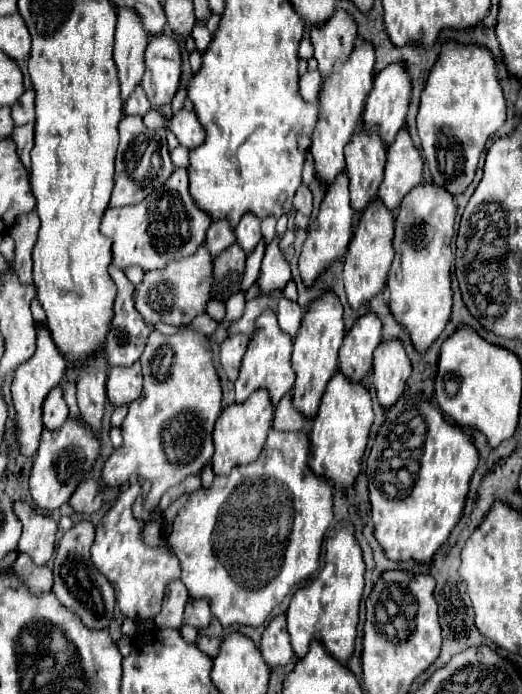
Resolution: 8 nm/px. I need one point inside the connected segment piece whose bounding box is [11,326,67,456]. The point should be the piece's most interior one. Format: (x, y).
(39, 375)

